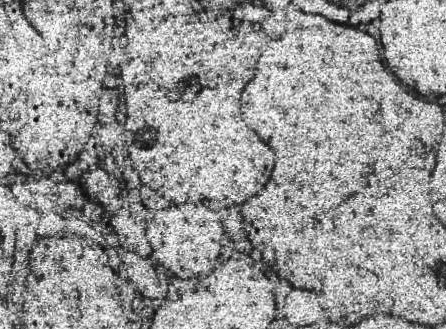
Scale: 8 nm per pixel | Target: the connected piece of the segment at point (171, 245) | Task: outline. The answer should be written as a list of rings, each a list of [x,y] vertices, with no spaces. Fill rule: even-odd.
[[[201,203],[195,205],[165,205],[159,209],[147,225],[147,241],[153,249],[153,257],[163,263],[164,269],[173,277],[193,279],[203,275],[223,250],[226,242],[221,212],[213,211]]]

